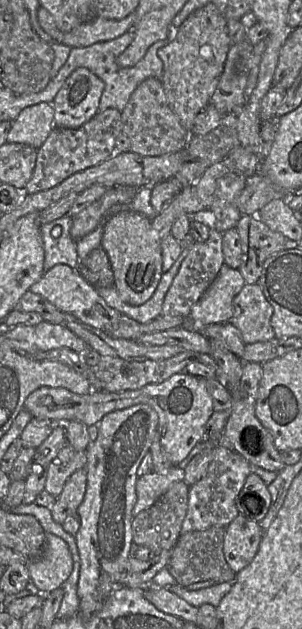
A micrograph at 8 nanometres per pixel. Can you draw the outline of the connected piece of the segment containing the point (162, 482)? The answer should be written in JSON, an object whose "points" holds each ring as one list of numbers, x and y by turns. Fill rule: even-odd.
{"points":[[173,466,166,473,152,472,137,478,137,501,133,508,133,517,151,507,168,489,178,481,184,481,184,470]]}

